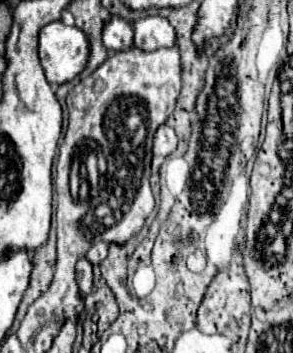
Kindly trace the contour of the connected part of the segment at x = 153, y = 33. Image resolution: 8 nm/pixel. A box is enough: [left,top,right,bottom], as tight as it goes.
[134,16,176,52]

